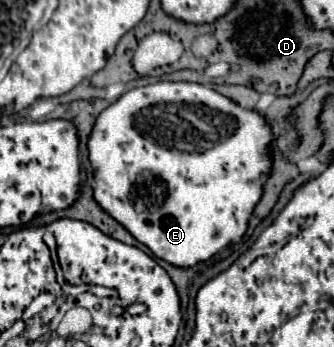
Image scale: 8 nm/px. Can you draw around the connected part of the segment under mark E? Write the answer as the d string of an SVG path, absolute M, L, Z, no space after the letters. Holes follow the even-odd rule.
M155 82L133 88L99 114L89 138L89 160L95 166L95 200L157 258L177 268L191 268L241 240L247 232L249 218L271 176L271 144L275 138L261 112L239 106L211 86ZM145 172L159 176L165 190L155 180L139 180L139 174Z

